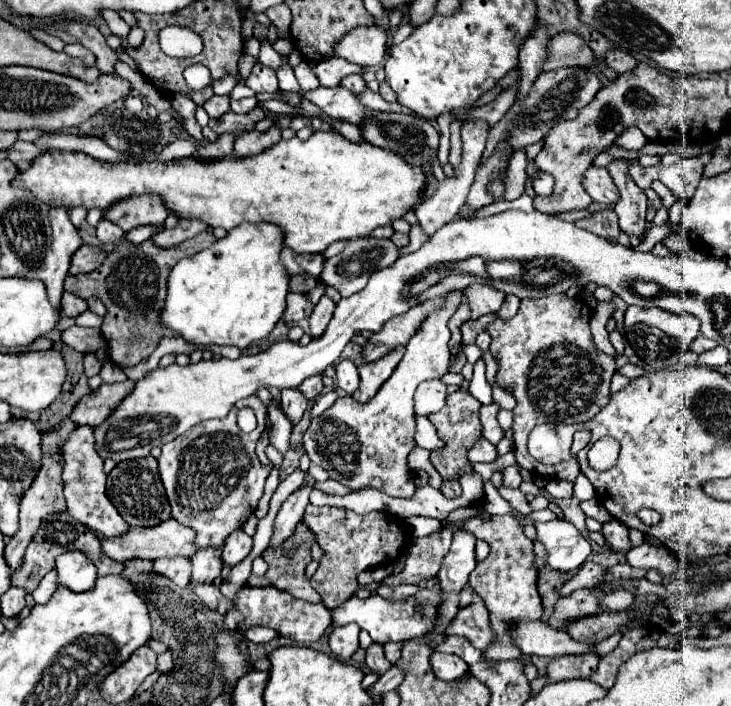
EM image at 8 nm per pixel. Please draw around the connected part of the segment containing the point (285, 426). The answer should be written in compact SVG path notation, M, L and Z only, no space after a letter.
M273 401L267 409L267 415L269 415L269 421L271 421L271 427L269 427L269 439L271 439L271 445L275 445L279 449L279 453L285 453L289 449L289 435L291 435L291 423L287 421L287 417L281 413L279 409L279 403Z

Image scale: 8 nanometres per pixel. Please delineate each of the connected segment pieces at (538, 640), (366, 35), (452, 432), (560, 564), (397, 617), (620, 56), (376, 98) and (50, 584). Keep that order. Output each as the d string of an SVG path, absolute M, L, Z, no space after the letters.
M519 621L511 627L515 643L527 655L561 657L561 655L585 655L595 653L593 645L581 645L573 641L565 631L551 629L543 621Z
M379 25L357 27L349 31L335 49L337 57L363 67L375 67L383 61L387 53L387 29Z
M455 391L449 395L449 401L445 403L445 407L439 411L439 417L433 419L435 429L439 433L439 437L445 441L445 449L433 451L431 453L431 463L435 465L435 469L443 475L443 479L457 479L459 473L469 473L473 471L467 459L467 449L469 445L473 445L479 437L481 437L481 421L479 421L479 407L481 403L471 397L467 391Z
M569 521L535 523L537 541L545 545L547 565L555 571L571 571L585 563L591 553L591 545Z
M421 589L413 597L407 597L405 601L389 601L379 595L371 595L367 599L351 597L345 603L341 603L337 609L333 609L333 627L341 627L347 623L357 623L363 631L371 635L375 643L387 643L387 641L407 641L415 637L423 637L431 633L439 619L439 603L441 593L433 589Z
M609 51L607 57L605 57L605 61L607 61L607 65L609 65L611 69L615 69L619 75L621 75L621 73L627 73L627 71L633 71L633 69L637 67L637 61L635 61L633 57L629 57L627 53L623 53L623 51Z
M365 89L361 95L357 95L357 99L359 99L359 103L363 105L363 107L367 107L367 109L371 109L371 111L395 111L395 113L407 113L409 109L405 109L403 105L399 105L399 103L387 103L387 101L383 101L381 99L381 95L379 93L373 93L371 89Z
M49 571L49 573L41 579L39 587L33 591L35 603L47 603L55 589L57 589L57 573L55 573L55 571Z

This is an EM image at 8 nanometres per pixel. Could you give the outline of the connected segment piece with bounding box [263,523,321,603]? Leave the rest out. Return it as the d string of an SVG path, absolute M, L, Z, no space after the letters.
M299 523L297 531L281 547L267 549L263 559L269 565L265 577L271 581L271 585L277 585L277 589L283 589L297 599L319 603L321 597L315 593L315 589L311 589L305 577L305 567L311 561L309 547L313 543L315 535L309 531L309 527Z

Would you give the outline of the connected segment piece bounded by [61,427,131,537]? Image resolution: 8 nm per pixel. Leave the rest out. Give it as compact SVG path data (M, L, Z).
M77 427L73 433L69 433L67 441L61 445L63 455L63 497L67 503L67 511L81 523L89 525L91 531L101 533L103 537L117 537L121 533L127 533L131 527L123 521L123 517L117 513L113 503L105 495L105 473L103 473L103 459L95 451L95 439L93 439L93 427Z

